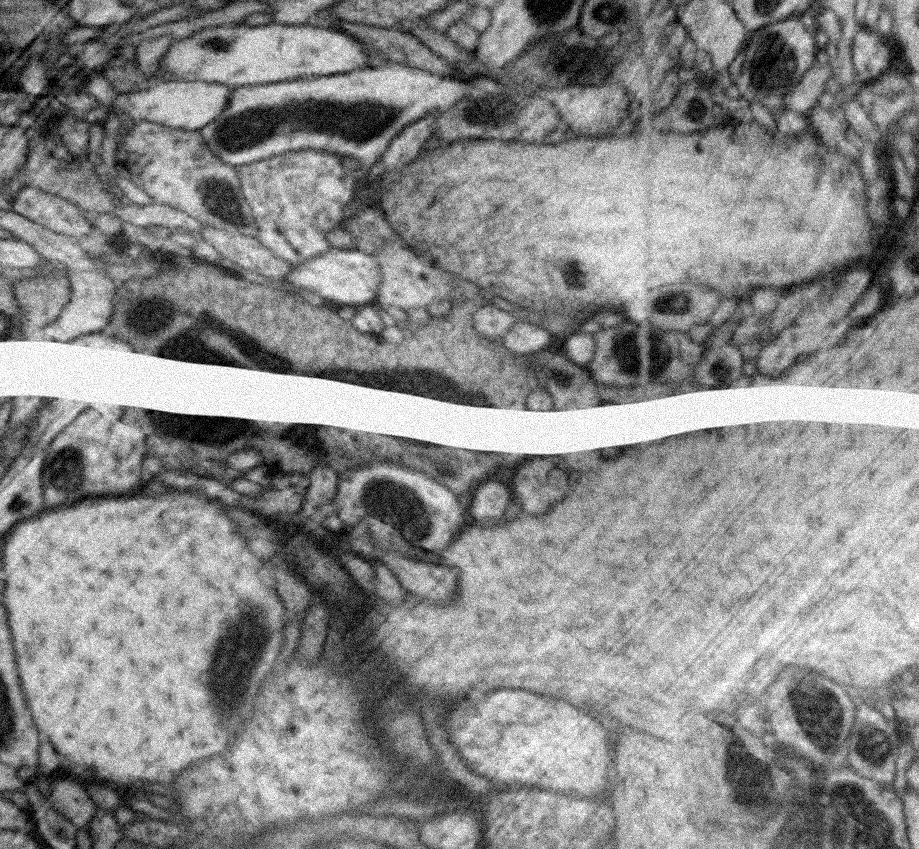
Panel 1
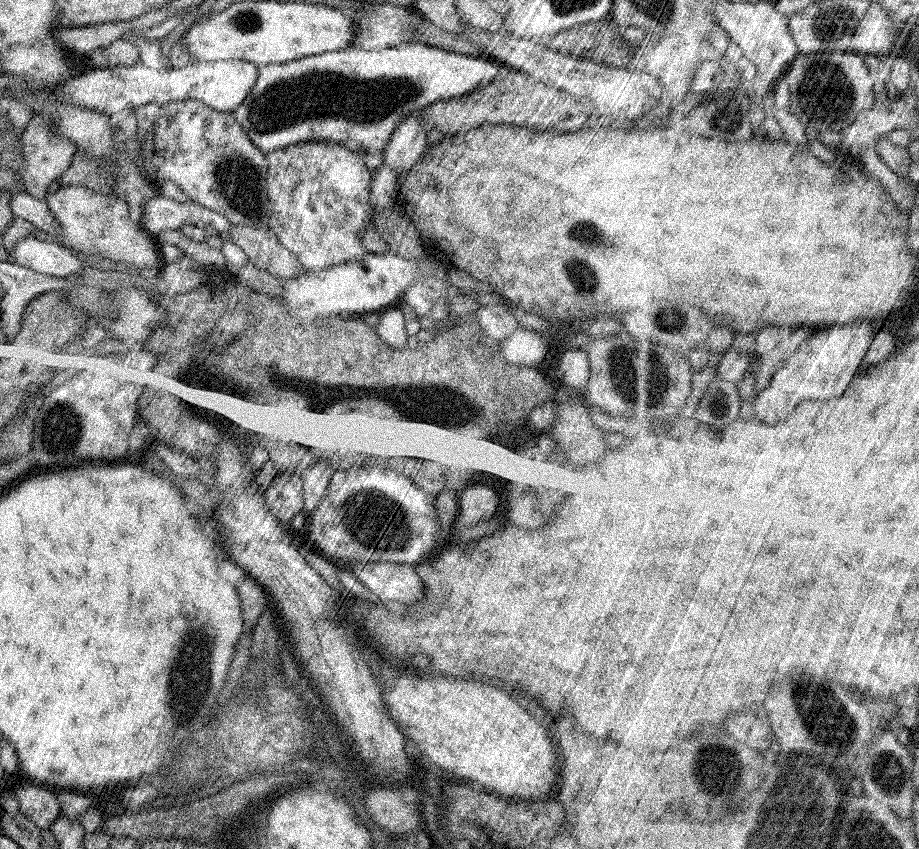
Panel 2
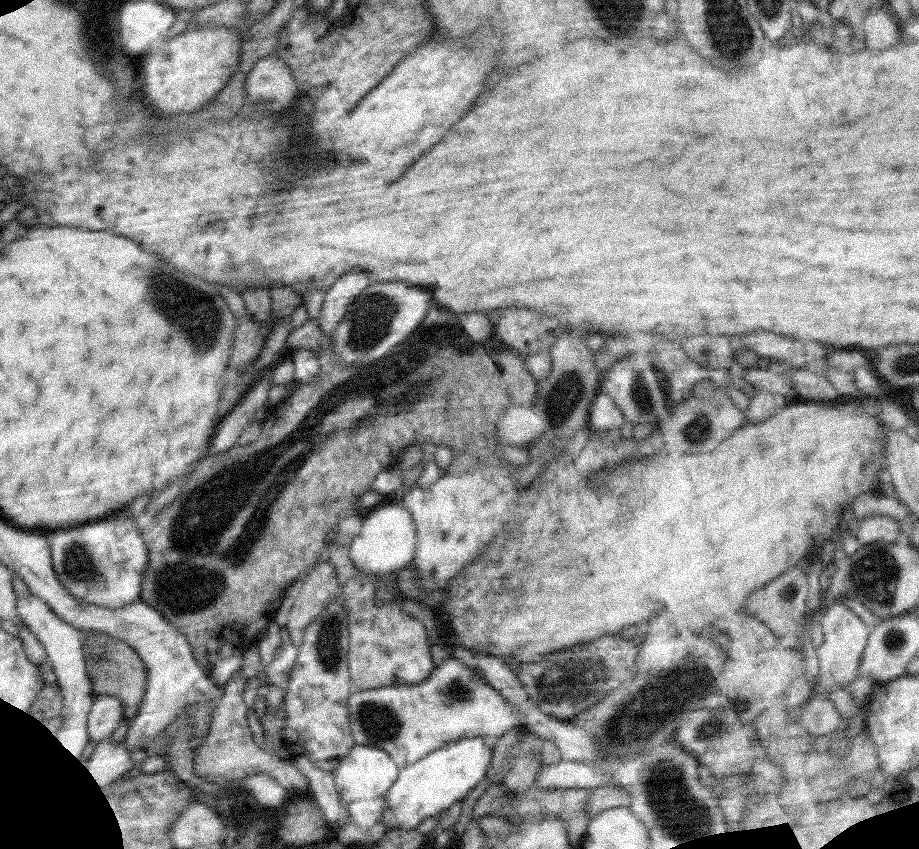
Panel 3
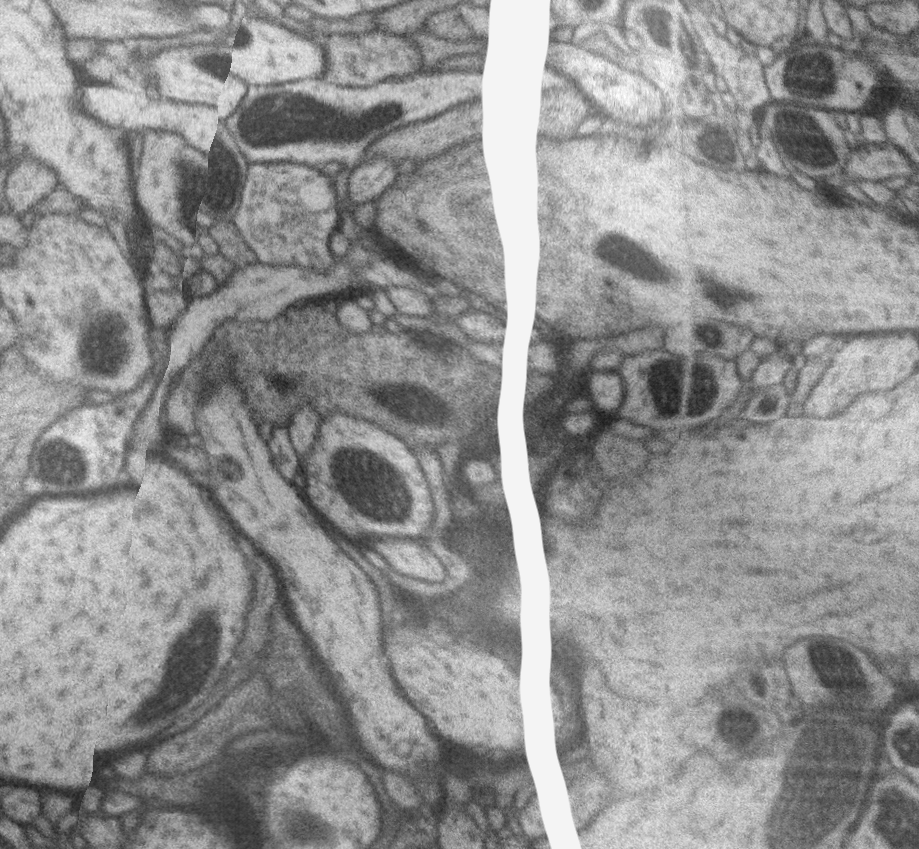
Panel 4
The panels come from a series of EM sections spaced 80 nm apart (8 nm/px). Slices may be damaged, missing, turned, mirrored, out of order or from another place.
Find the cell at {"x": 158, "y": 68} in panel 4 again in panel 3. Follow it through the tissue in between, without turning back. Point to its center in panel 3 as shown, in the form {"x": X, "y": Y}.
{"x": 428, "y": 787}

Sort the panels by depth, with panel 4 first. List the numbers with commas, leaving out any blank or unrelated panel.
4, 2, 1, 3

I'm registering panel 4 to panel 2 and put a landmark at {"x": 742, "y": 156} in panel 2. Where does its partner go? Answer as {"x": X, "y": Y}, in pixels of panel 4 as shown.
{"x": 744, "y": 187}

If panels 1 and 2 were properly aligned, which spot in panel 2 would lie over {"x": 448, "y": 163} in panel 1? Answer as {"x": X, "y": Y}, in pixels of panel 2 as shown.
{"x": 458, "y": 150}

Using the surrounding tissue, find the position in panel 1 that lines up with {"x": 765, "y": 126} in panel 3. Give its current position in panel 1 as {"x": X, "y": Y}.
{"x": 815, "y": 624}

